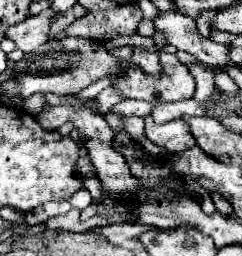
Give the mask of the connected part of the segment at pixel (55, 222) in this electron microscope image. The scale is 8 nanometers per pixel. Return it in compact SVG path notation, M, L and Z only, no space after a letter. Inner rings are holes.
M72 208L65 215L50 218L45 223L45 229L49 231L65 230L71 232L85 233L95 226L104 226L114 221L124 221L124 219L102 219L97 216L89 218L87 221L80 220L80 210Z

